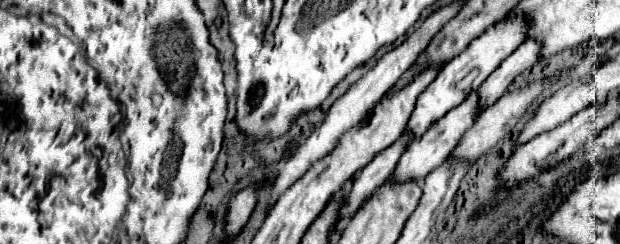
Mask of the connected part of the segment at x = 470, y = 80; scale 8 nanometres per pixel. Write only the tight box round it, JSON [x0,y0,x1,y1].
[406,18,526,136]

